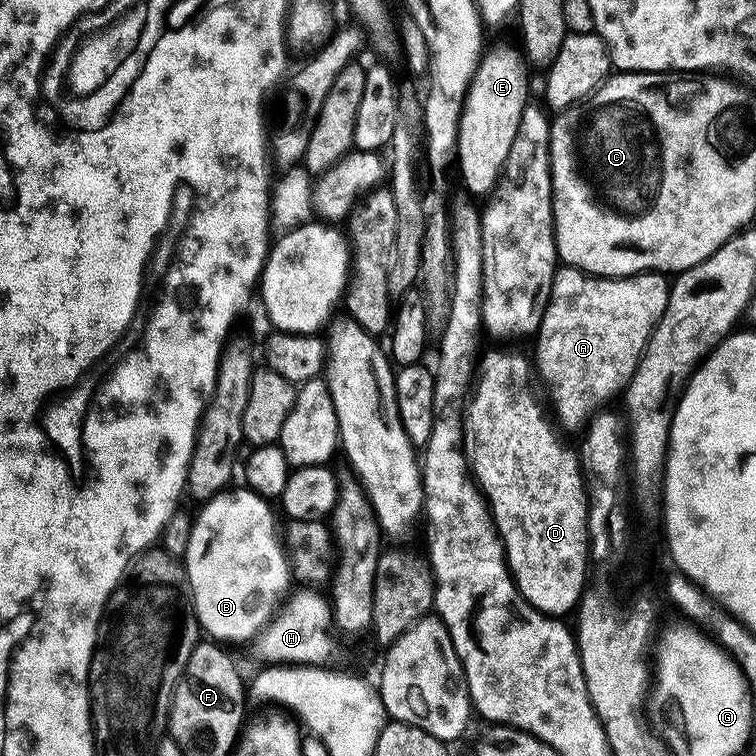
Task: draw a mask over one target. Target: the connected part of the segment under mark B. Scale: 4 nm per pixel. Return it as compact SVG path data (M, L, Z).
M240 486L237 492L232 491L218 493L201 507L204 509L200 513L195 513L188 549L182 557L184 568L188 571L188 588L192 592L196 617L200 620L201 629L207 635L209 632L212 635L209 637L216 642L255 637L281 603L290 581L290 565L278 539L278 524L276 528L276 520L268 509L269 501L244 486Z

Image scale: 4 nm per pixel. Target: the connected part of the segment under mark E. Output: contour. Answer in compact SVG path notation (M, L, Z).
M492 48L489 52L487 49L487 51L481 55L480 64L477 65L476 72L473 73L472 80L468 83L468 91L464 93L464 108L460 112L460 130L456 134L455 151L458 153L458 162L460 158L460 176L464 179L464 182L462 182L463 187L472 194L477 194L477 192L484 192L483 194L488 194L496 187L496 179L500 176L502 166L506 162L506 154L510 154L510 146L518 134L518 122L522 118L522 110L524 109L524 105L529 103L530 100L530 96L528 96L529 69L526 67L525 57L521 55L517 49L516 52L512 48Z

